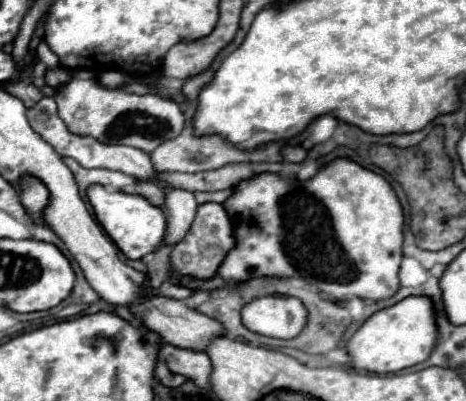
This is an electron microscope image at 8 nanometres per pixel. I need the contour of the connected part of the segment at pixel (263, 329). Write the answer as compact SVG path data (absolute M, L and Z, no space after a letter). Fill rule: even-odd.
M273 295L247 303L241 311L243 325L259 335L293 339L307 325L307 309L295 297Z

